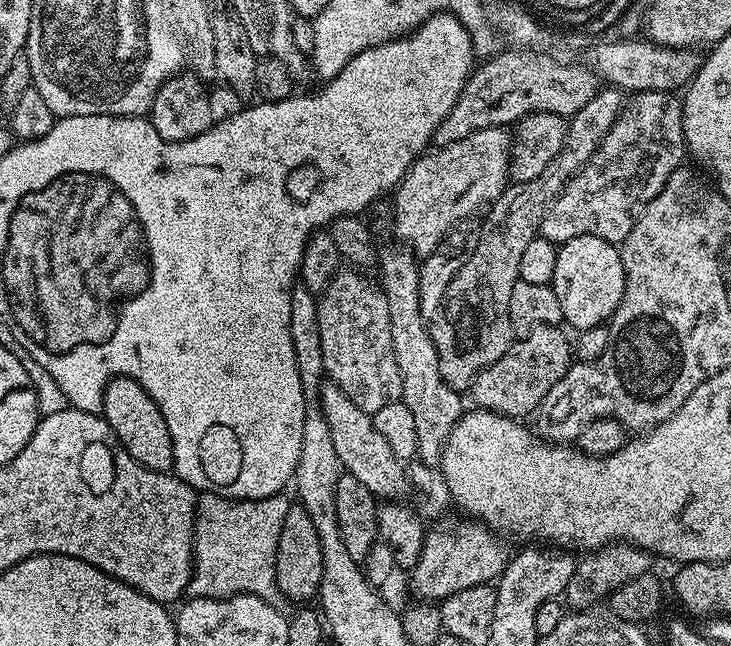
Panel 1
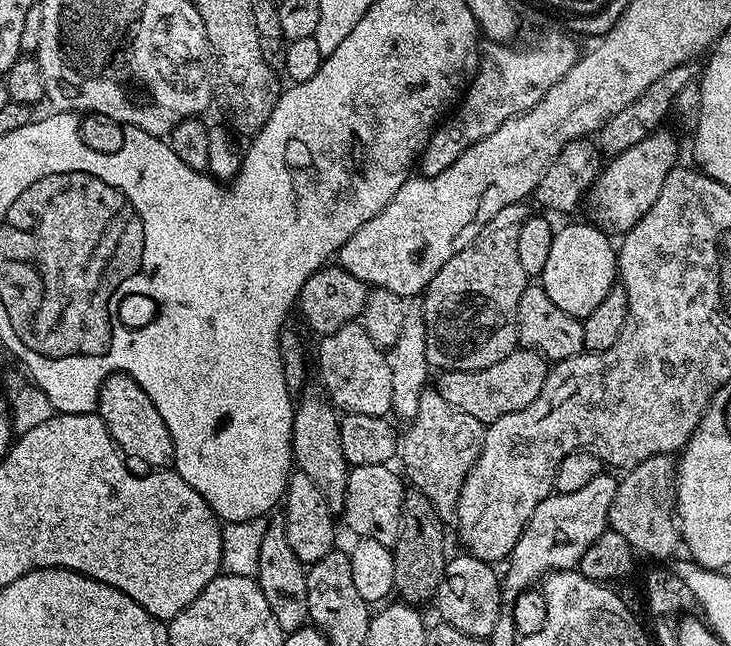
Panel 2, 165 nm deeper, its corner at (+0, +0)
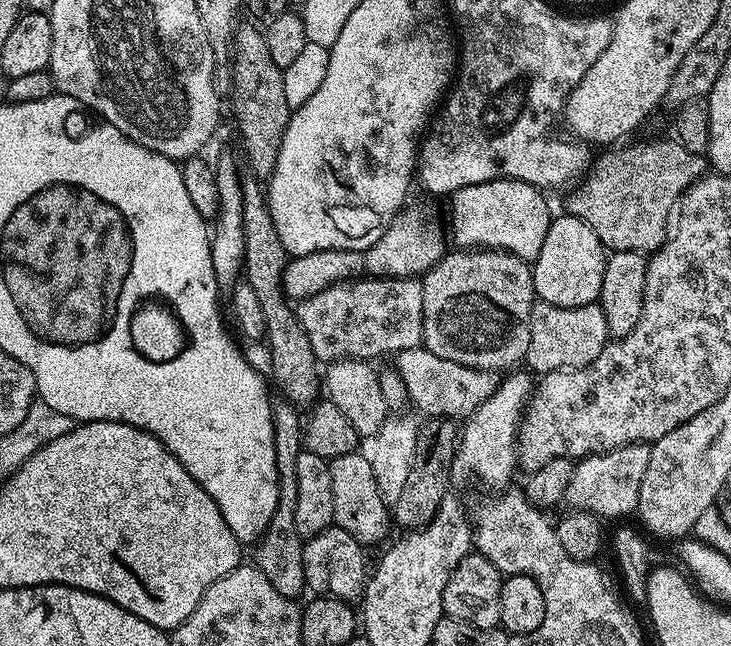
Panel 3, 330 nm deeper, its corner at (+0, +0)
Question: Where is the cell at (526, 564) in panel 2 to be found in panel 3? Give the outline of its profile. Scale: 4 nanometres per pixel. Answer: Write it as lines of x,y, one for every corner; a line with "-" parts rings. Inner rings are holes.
627,444
625,448
615,448
600,452
597,456
583,457
573,467
570,486
564,500
567,507
581,512
594,512
601,517
628,516
640,506
642,480
646,466
650,466
651,447
648,444

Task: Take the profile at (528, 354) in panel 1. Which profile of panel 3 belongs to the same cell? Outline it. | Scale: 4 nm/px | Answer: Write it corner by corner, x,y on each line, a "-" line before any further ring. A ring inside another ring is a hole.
423,346
395,353
394,360
394,370
406,386
411,407
416,407
424,418
467,418
494,394
502,381
497,373
438,358
438,354

